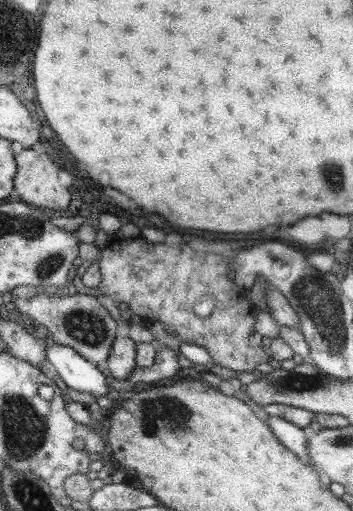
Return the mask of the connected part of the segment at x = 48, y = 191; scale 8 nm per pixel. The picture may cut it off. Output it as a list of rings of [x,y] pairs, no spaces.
[[[23,149],[16,154],[16,162],[20,162],[20,174],[16,174],[16,192],[28,205],[64,210],[70,204],[68,188],[58,182],[56,164],[44,154],[36,154],[34,150]]]

